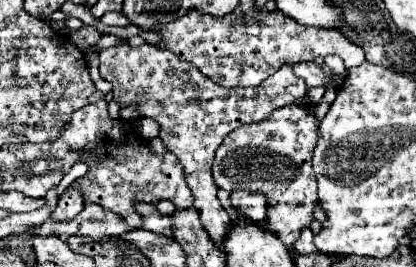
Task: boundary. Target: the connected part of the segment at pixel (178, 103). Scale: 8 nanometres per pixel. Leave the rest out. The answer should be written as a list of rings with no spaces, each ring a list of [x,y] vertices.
[[[129,43],[103,49],[99,53],[99,73],[113,85],[113,99],[121,107],[137,103],[141,117],[151,117],[159,123],[159,137],[181,161],[185,181],[195,195],[193,207],[199,211],[203,227],[209,231],[215,245],[223,247],[229,227],[229,213],[221,207],[217,187],[211,177],[215,151],[237,127],[245,123],[259,123],[275,109],[293,105],[295,99],[301,99],[307,93],[305,81],[293,73],[293,67],[281,67],[257,87],[227,89],[207,79],[195,65],[179,61],[171,51],[157,49],[149,43],[143,43],[137,49],[133,49]]]

